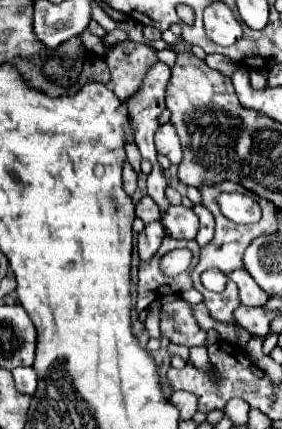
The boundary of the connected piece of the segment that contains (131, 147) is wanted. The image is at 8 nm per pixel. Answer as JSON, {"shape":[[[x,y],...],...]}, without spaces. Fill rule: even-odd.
{"shape":[[[126,140],[126,158],[132,164],[132,168],[136,172],[140,172],[140,160],[142,160],[142,156],[140,156],[140,150],[136,148],[134,140]]]}

